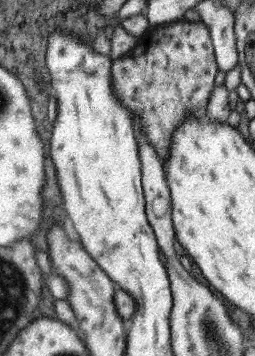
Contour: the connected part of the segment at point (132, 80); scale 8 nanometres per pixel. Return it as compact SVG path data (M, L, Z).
M200 20L179 21L165 26L153 26L146 35L138 38L137 44L127 55L112 62L112 84L116 96L132 115L139 115L145 139L153 144L158 156L166 162L173 133L189 116L207 117L207 104L211 90L215 87L218 65L209 28Z

